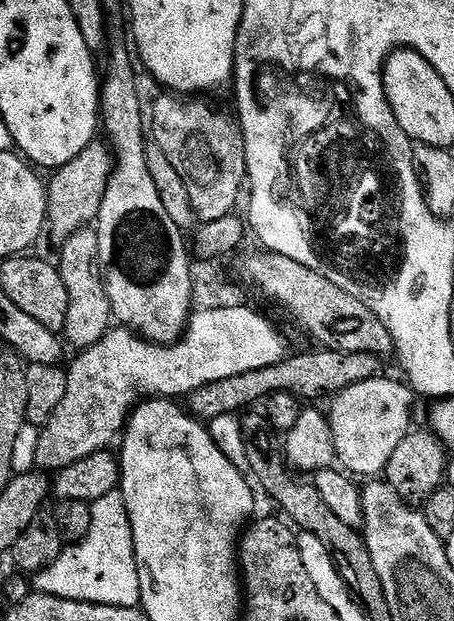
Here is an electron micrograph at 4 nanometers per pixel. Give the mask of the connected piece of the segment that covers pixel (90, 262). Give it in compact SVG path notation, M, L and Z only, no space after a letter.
M81 229L73 233L61 246L61 260L58 261L59 274L70 292L69 313L63 331L66 341L84 350L97 344L110 331L113 316L110 312L107 290L104 288L103 270L100 267L100 242L94 229Z

